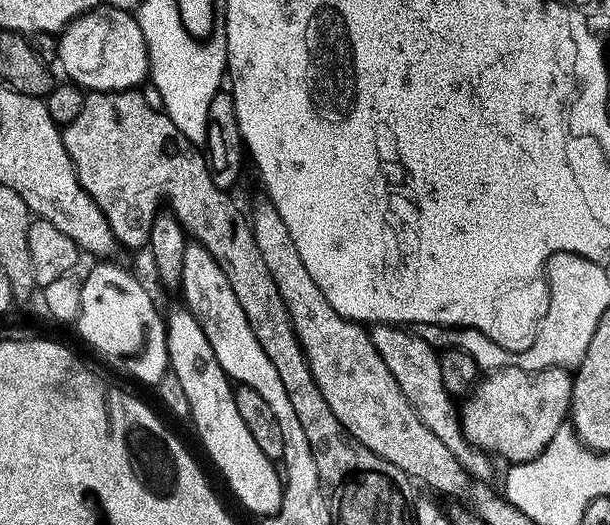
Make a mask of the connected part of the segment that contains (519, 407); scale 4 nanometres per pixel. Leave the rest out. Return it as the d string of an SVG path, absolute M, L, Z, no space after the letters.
M500 367L497 371L484 374L480 378L475 390L466 400L467 403L461 407L461 424L463 426L463 435L472 443L473 446L478 447L480 451L486 451L488 456L496 457L500 455L501 458L507 459L508 464L512 463L528 463L530 459L537 458L538 455L549 445L549 441L553 441L553 433L557 433L557 429L565 426L569 419L569 412L571 410L571 384L573 382L573 375L568 368L565 367L550 367L544 371L522 371L519 367Z

